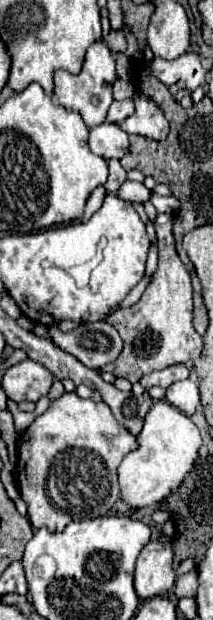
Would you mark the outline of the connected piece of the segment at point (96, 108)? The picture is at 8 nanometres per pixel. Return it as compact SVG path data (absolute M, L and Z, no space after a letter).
M108 17L101 19L102 34L103 36L99 41L95 41L89 49L87 49L87 55L85 55L85 63L83 63L83 69L81 73L77 75L71 75L67 71L55 71L53 75L53 81L55 81L55 99L59 105L63 105L65 109L73 109L73 111L79 111L85 125L91 129L91 127L97 127L101 123L105 123L107 119L107 111L113 103L113 83L117 81L117 73L115 73L115 59L113 59L113 53L107 45L107 35L110 32L110 21Z

